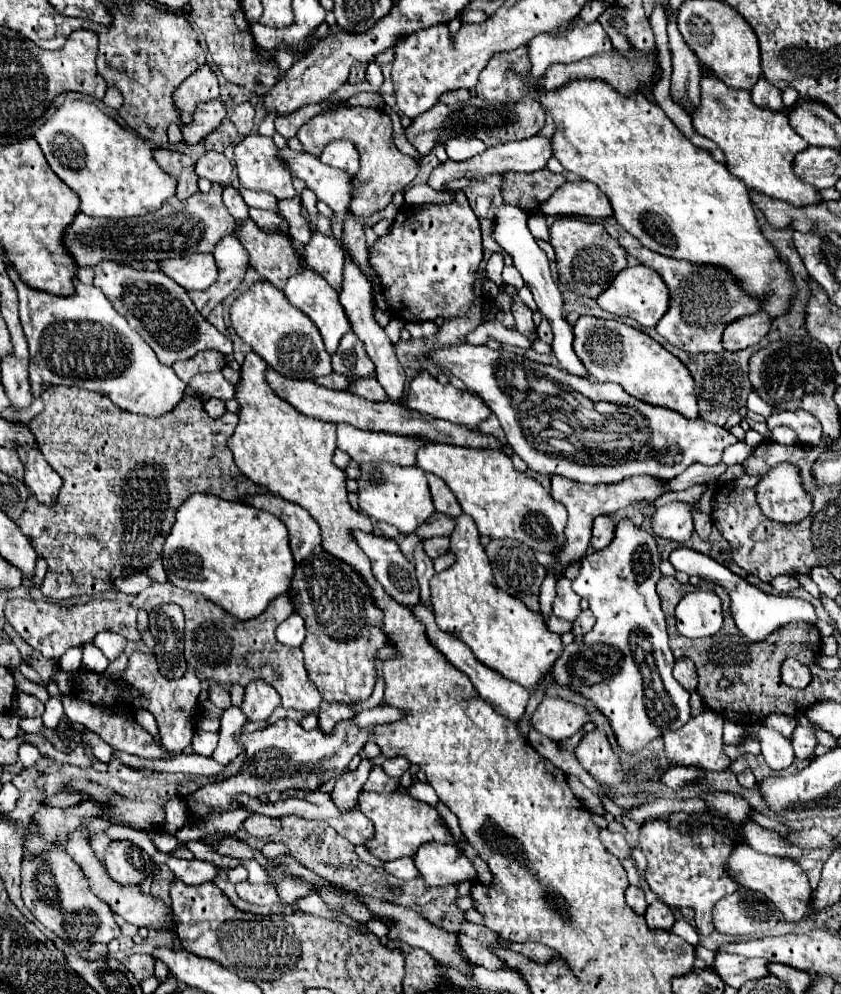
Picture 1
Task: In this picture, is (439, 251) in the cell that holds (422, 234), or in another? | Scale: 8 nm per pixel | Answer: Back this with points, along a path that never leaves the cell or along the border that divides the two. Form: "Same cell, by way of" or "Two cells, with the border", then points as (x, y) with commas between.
Same cell, by way of (431, 241)

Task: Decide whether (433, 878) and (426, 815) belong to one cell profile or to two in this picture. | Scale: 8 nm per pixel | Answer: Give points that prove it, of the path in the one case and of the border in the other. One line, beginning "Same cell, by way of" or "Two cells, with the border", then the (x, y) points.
Two cells, with the border (414, 858), (414, 855), (422, 845), (430, 843), (453, 845), (468, 857), (474, 864), (474, 867), (476, 867), (478, 872), (477, 882)

